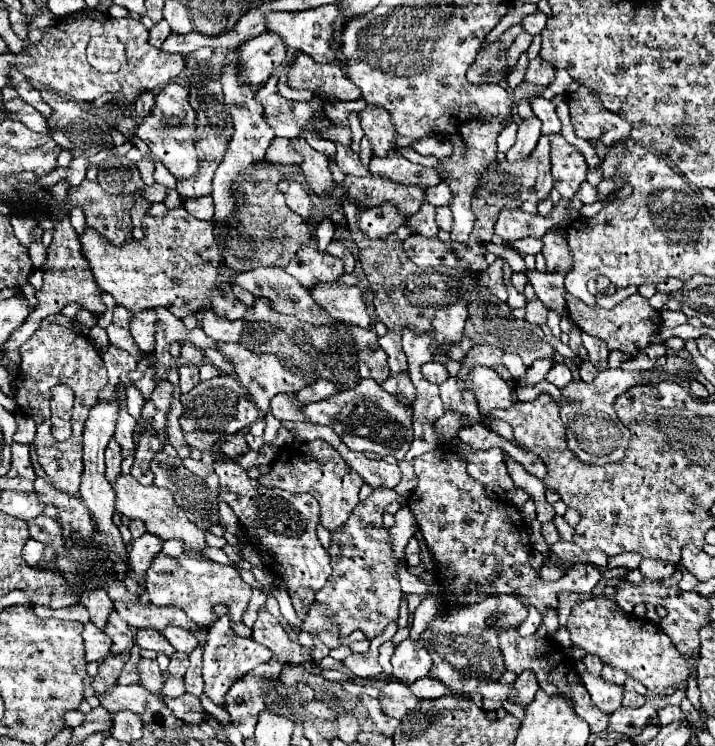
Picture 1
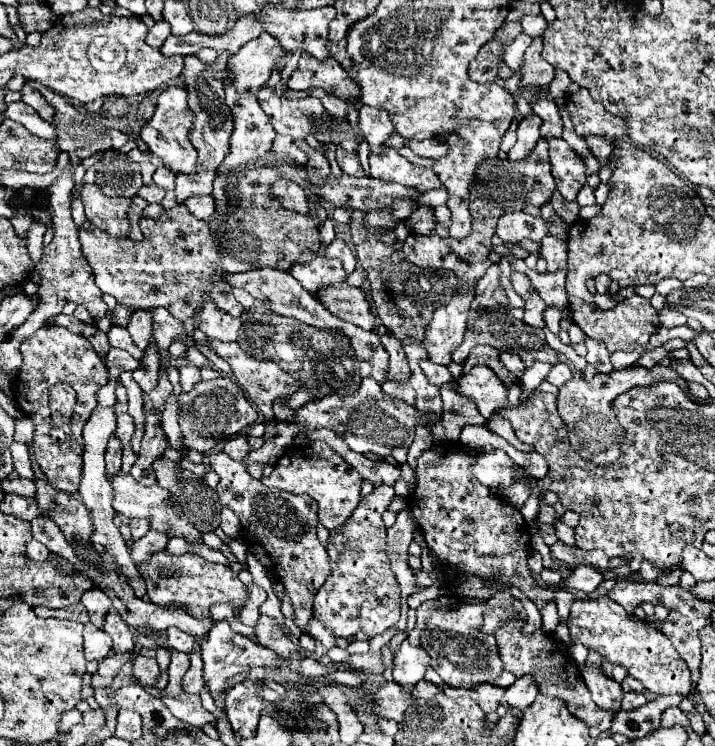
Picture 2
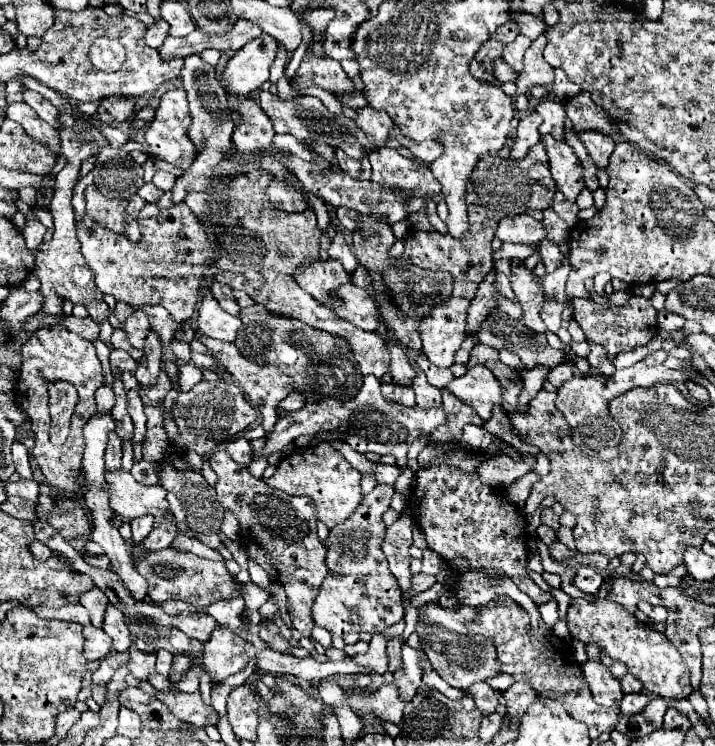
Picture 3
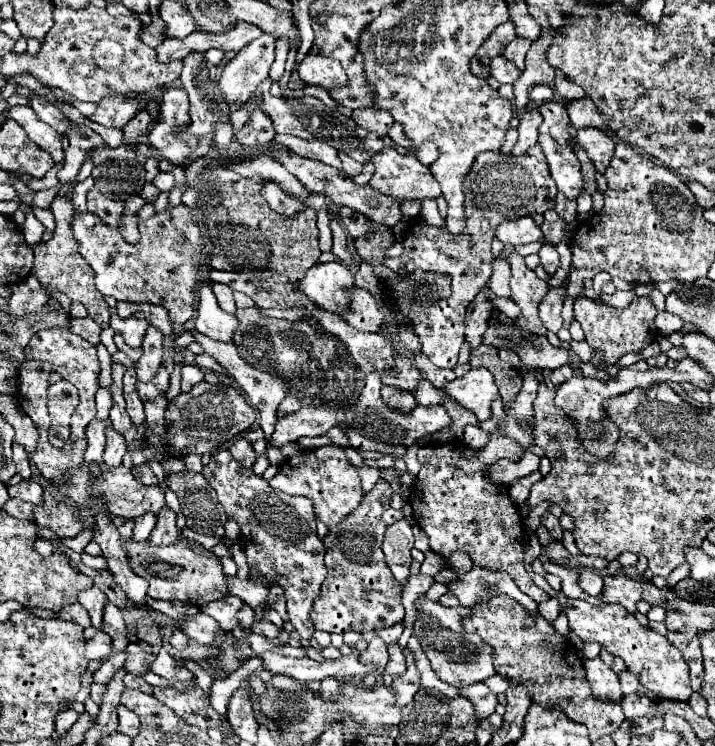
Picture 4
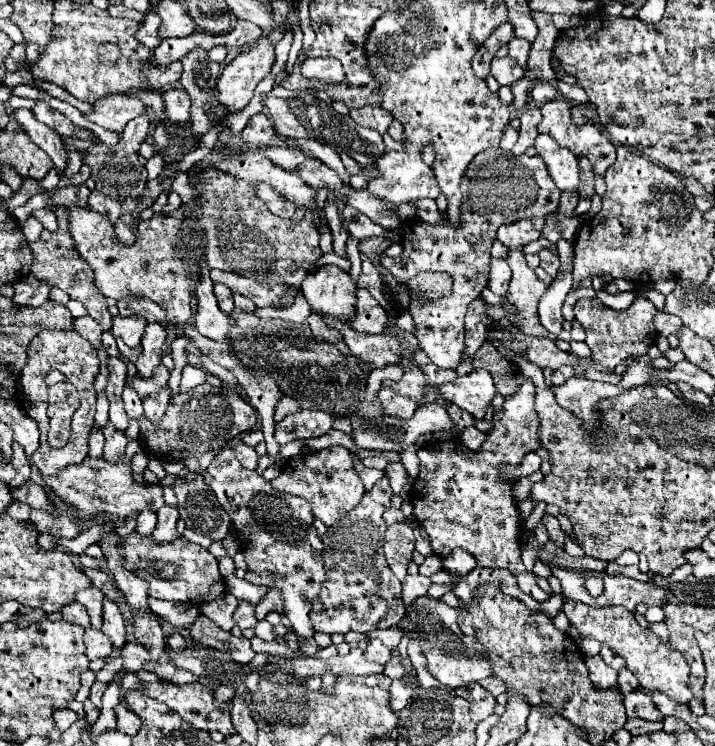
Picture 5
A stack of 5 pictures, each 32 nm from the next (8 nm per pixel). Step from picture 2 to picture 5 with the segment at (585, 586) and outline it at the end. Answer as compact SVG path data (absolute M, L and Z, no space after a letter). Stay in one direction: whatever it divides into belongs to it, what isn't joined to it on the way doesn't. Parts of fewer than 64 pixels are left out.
M584 574L584 578L586 578L586 590L588 590L594 598L604 592L602 576L598 576L598 574Z

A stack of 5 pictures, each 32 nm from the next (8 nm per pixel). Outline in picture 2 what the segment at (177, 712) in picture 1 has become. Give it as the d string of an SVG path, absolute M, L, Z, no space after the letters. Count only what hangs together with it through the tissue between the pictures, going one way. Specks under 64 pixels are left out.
M182 692L180 696L162 696L162 702L168 706L168 710L182 722L202 728L204 724L214 724L216 716L208 712L198 694L186 694Z

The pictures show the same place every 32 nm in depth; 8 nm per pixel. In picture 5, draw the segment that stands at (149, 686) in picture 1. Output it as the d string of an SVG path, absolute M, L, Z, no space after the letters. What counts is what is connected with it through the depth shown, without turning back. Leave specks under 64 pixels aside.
M132 636L122 646L122 652L120 654L122 654L122 660L124 660L124 668L128 672L138 672L142 668L142 664L150 660L146 648L136 638L132 638Z

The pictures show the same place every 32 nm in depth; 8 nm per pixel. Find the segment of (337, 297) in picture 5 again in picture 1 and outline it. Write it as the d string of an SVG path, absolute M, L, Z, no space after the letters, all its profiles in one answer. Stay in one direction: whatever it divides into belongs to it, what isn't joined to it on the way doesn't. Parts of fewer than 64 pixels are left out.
M314 242L302 246L298 256L284 270L292 274L304 288L312 288L312 284L318 282L338 282L338 278L344 274L342 260L320 252Z

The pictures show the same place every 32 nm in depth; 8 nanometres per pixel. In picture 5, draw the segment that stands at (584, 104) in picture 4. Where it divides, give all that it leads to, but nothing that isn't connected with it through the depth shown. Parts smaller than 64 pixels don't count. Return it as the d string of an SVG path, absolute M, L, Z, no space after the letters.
M588 102L588 104L582 104L582 106L572 107L572 119L575 124L584 124L588 121L598 120L598 114L596 114L596 108Z

